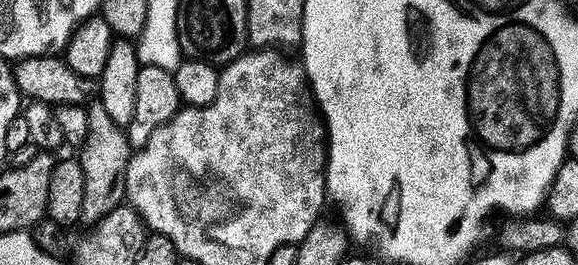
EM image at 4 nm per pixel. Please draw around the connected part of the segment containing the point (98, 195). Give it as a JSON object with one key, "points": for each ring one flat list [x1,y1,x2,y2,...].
{"points":[[95,103,87,110,89,115,89,135,85,135,85,143,78,150,77,160,81,163,81,171,85,171,85,200,81,203,80,222,84,226,96,225,109,211,124,204,125,175,131,162,132,147,127,141,124,126,113,123,108,112,101,104]]}

